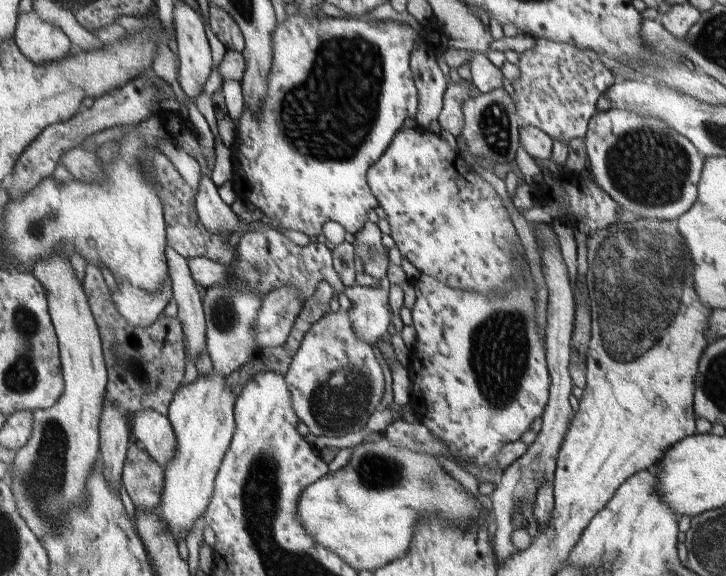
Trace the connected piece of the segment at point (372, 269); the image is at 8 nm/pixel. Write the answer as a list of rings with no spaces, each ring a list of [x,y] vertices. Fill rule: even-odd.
[[[368,220],[364,228],[350,238],[355,256],[362,260],[364,273],[378,280],[387,277],[388,264],[390,264],[389,252],[383,246],[381,237],[382,233],[377,224]]]

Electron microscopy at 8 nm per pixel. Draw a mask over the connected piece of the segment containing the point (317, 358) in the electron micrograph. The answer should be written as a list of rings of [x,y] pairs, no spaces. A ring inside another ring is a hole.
[[[329,311],[311,326],[298,352],[293,356],[285,379],[288,390],[291,392],[292,410],[315,436],[342,437],[362,430],[370,416],[380,410],[380,404],[386,392],[384,372],[374,354],[373,346],[358,340],[348,312]]]

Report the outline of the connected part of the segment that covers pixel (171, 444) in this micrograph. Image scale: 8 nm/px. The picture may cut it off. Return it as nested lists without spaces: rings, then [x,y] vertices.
[[[140,410],[130,414],[130,430],[148,455],[166,468],[176,456],[176,436],[167,416],[154,410]]]

